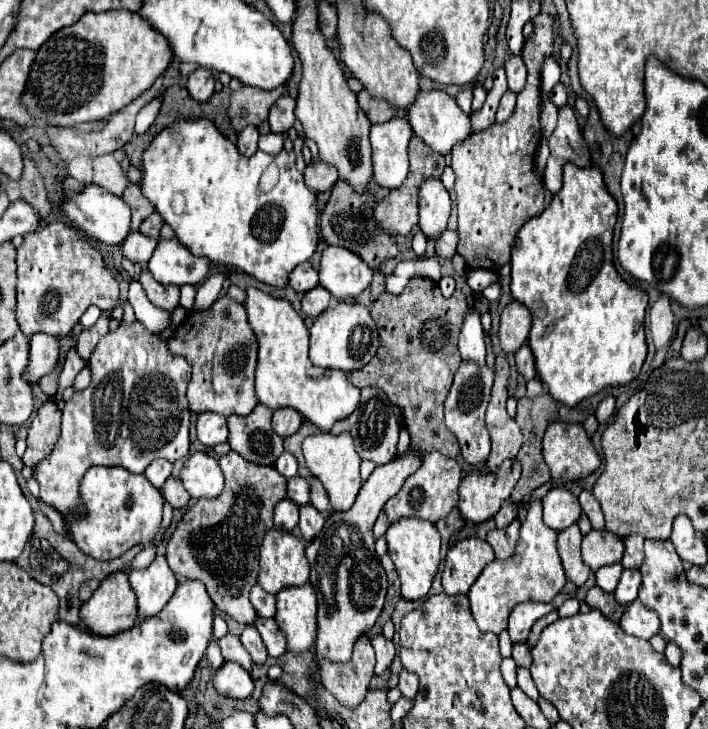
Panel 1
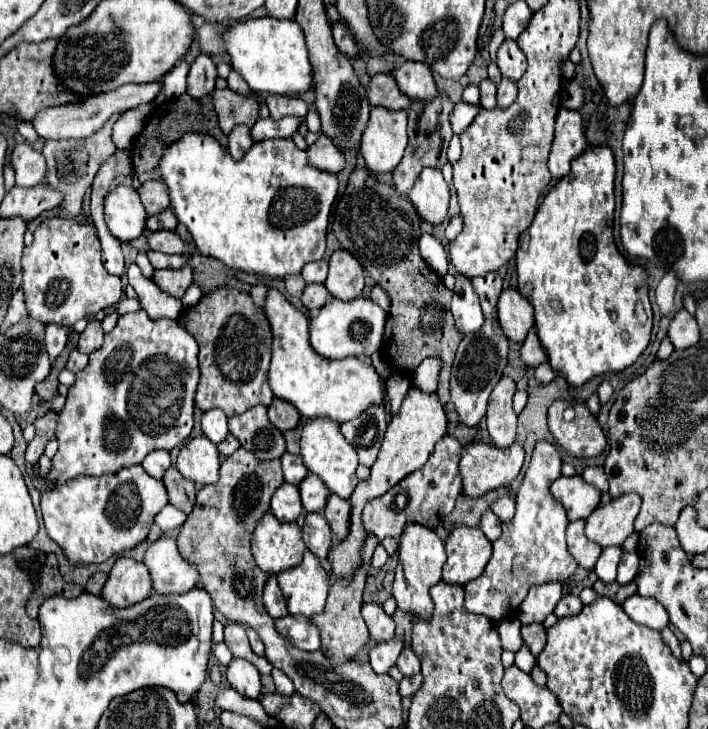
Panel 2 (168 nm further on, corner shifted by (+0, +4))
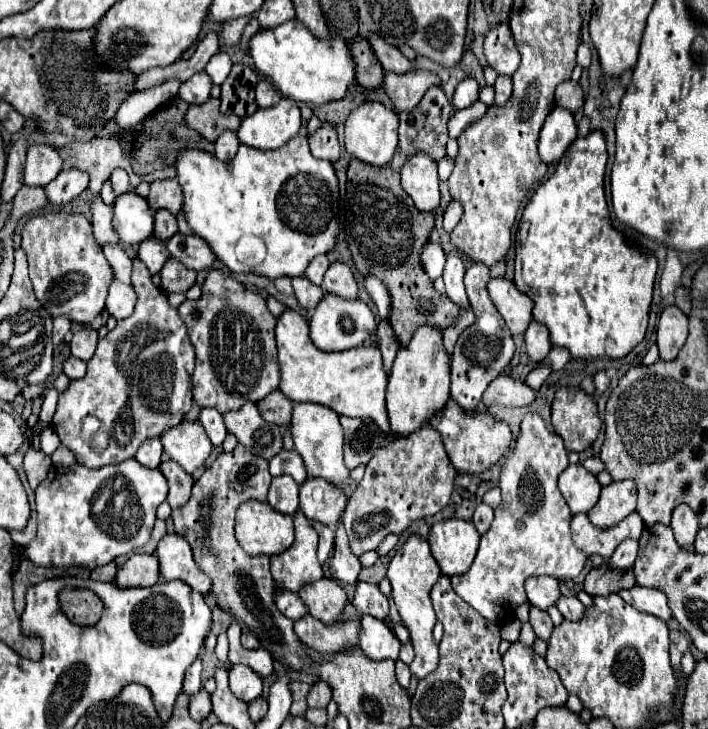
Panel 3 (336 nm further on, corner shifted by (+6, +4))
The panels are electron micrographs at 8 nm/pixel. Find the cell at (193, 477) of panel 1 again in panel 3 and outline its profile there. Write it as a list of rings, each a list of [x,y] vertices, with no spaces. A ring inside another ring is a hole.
[[[182,421],[176,427],[164,431],[160,439],[164,451],[188,473],[194,473],[198,467],[202,467],[212,451],[212,443],[198,421]]]

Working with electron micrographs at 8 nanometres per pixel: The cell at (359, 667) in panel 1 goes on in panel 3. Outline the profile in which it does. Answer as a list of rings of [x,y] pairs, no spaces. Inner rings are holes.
[[[322,577],[320,581],[314,583],[306,583],[304,587],[298,589],[298,595],[308,605],[310,615],[328,625],[340,619],[340,613],[346,605],[344,589],[334,579],[328,577]]]

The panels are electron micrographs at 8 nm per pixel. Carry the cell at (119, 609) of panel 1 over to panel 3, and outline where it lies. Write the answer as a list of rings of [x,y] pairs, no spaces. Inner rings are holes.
[[[130,555],[118,569],[116,585],[120,587],[152,587],[160,579],[160,565],[154,555]]]

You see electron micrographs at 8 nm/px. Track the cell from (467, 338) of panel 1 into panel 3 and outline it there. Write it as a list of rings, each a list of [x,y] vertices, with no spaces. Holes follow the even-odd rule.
[[[454,251],[448,253],[448,261],[446,261],[442,277],[446,283],[446,295],[458,307],[470,307],[470,301],[468,301],[466,291],[464,291],[464,273],[466,273],[466,267],[464,267],[462,257],[454,255]]]

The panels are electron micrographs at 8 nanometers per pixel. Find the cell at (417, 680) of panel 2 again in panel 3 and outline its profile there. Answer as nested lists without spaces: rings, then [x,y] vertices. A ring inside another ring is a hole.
[[[410,535],[400,551],[400,555],[394,555],[390,565],[388,565],[388,579],[392,583],[392,597],[396,601],[396,607],[400,611],[402,623],[406,625],[408,633],[410,633],[410,641],[414,645],[416,651],[416,659],[410,665],[410,671],[422,679],[428,673],[432,673],[438,667],[438,643],[432,637],[432,629],[436,623],[436,613],[432,609],[432,601],[430,601],[430,589],[432,585],[440,579],[440,567],[436,563],[436,559],[430,553],[428,541],[418,537],[418,535]]]

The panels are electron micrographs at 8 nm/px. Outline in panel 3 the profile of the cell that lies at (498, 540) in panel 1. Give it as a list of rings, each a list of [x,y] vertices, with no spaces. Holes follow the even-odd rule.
[[[480,503],[474,511],[474,517],[472,517],[472,523],[476,525],[478,533],[484,535],[488,529],[490,529],[490,523],[492,523],[492,517],[494,517],[494,509],[488,507],[486,503]]]

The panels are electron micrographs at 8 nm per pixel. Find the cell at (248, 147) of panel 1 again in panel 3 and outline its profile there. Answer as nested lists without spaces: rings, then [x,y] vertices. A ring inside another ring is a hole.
[[[224,131],[220,135],[220,139],[216,139],[216,143],[214,143],[214,155],[220,161],[232,161],[232,157],[238,151],[238,147],[240,147],[238,135],[232,133],[232,131]]]

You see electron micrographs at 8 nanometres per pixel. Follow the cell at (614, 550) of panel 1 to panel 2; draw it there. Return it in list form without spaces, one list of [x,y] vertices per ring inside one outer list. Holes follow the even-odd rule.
[[[622,495],[616,501],[596,509],[586,519],[586,537],[600,547],[620,547],[634,531],[634,519],[640,511],[638,495]]]

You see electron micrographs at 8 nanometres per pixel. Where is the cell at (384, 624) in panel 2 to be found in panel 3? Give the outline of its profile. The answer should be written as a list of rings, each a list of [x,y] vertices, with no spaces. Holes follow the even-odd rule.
[[[360,581],[356,585],[356,595],[354,595],[352,603],[360,615],[370,613],[380,621],[386,621],[386,617],[388,617],[388,597],[382,595],[378,585]]]

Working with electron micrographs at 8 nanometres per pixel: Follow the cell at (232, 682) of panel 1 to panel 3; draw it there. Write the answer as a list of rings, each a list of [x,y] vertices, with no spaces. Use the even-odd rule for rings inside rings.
[[[232,665],[230,667],[230,689],[238,699],[250,703],[262,695],[262,679],[250,667]]]

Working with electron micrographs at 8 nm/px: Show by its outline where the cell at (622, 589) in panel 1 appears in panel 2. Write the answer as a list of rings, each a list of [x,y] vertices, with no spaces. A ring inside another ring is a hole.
[[[622,553],[616,581],[620,585],[628,585],[636,577],[636,573],[638,573],[638,555],[636,553]]]

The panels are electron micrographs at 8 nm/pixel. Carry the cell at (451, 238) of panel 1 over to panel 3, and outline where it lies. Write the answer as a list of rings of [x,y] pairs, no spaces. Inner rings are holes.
[[[450,201],[448,209],[444,211],[444,229],[450,233],[458,225],[460,217],[462,217],[462,205],[458,201]]]

